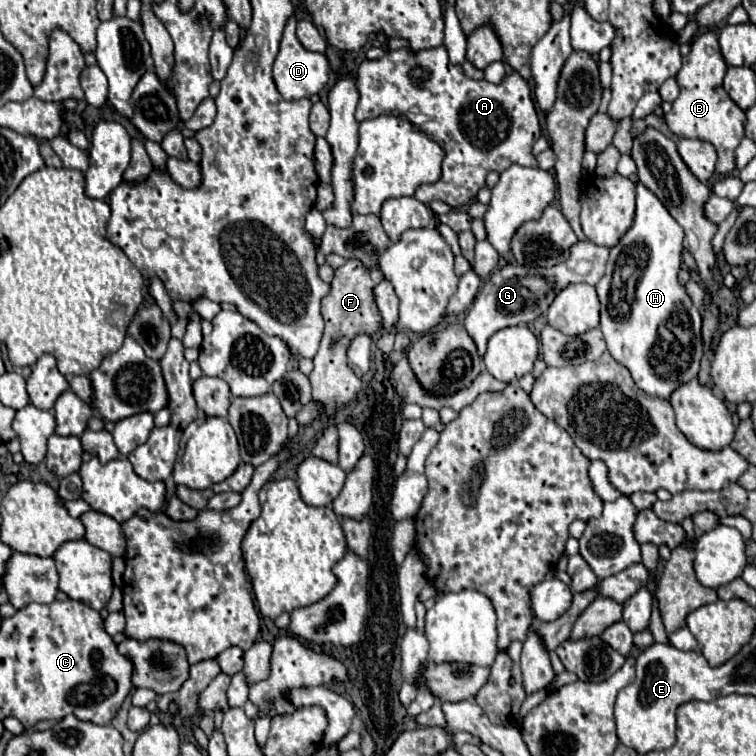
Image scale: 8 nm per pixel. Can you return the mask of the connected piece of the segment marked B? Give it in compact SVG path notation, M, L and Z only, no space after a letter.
M710 28L694 36L692 50L688 56L682 58L682 68L676 74L680 96L672 102L670 114L666 114L666 122L674 134L684 138L700 138L714 144L718 152L718 162L716 162L718 174L728 174L734 170L734 148L744 138L744 124L746 124L746 112L722 88L722 78L726 70L728 64L720 52L718 32Z

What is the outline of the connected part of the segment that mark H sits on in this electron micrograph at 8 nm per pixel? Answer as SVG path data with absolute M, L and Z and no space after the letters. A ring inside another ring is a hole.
M642 182L636 184L636 214L634 222L628 232L618 240L616 246L610 250L610 258L606 264L604 278L596 284L598 298L600 298L600 330L608 342L608 352L614 360L624 364L636 386L642 388L646 394L668 398L676 386L692 380L698 376L700 358L694 358L694 340L696 350L702 352L702 314L692 304L692 298L686 292L686 286L678 282L678 272L682 266L682 226L672 218L666 206L650 192ZM630 308L624 320L616 318L614 310Z

